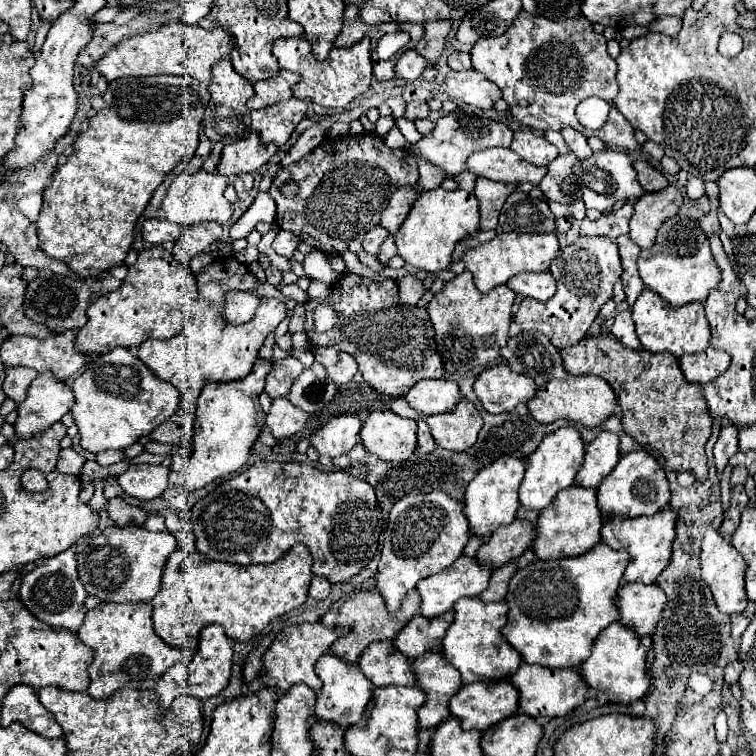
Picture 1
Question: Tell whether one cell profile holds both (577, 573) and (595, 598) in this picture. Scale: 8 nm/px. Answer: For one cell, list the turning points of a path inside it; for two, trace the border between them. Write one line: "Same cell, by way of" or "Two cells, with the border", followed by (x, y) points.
Same cell, by way of (588, 574)

